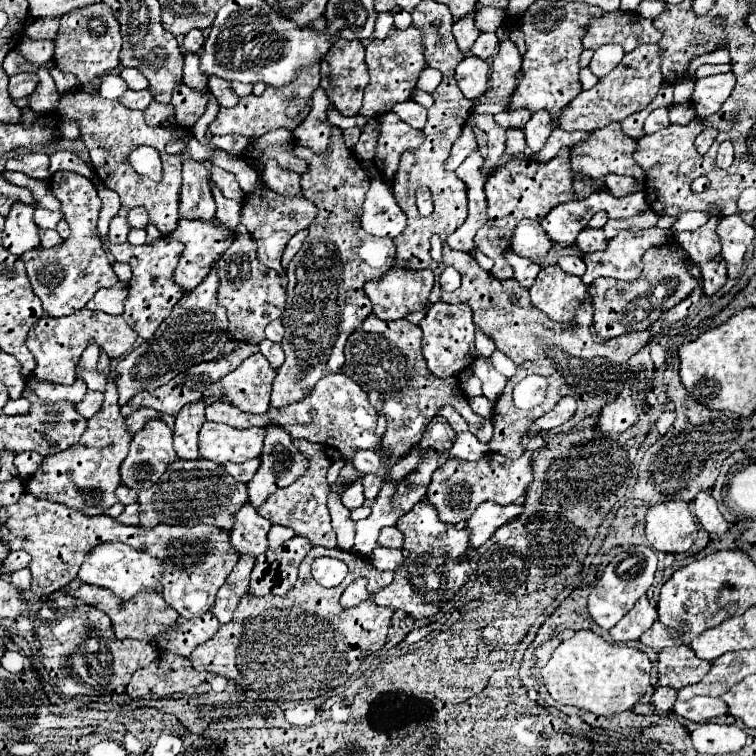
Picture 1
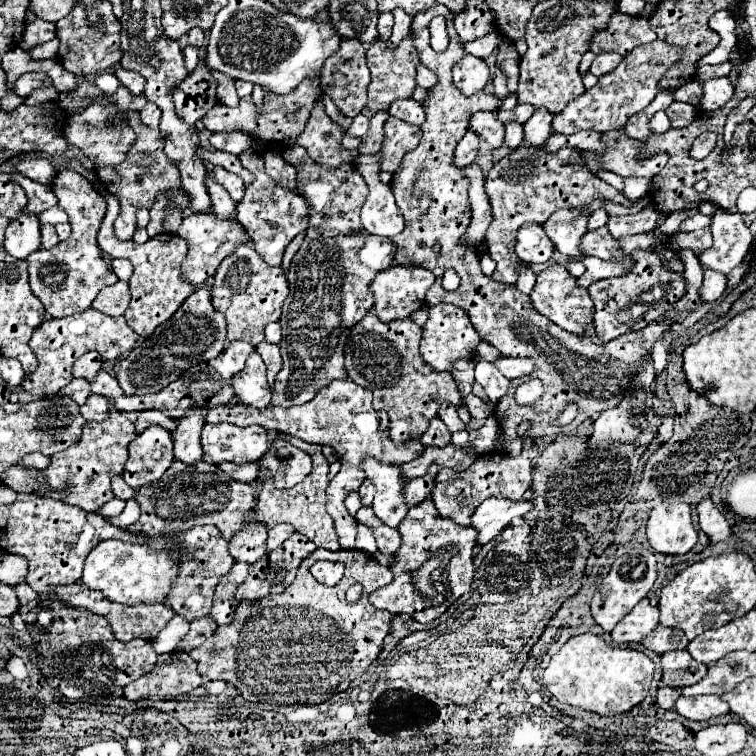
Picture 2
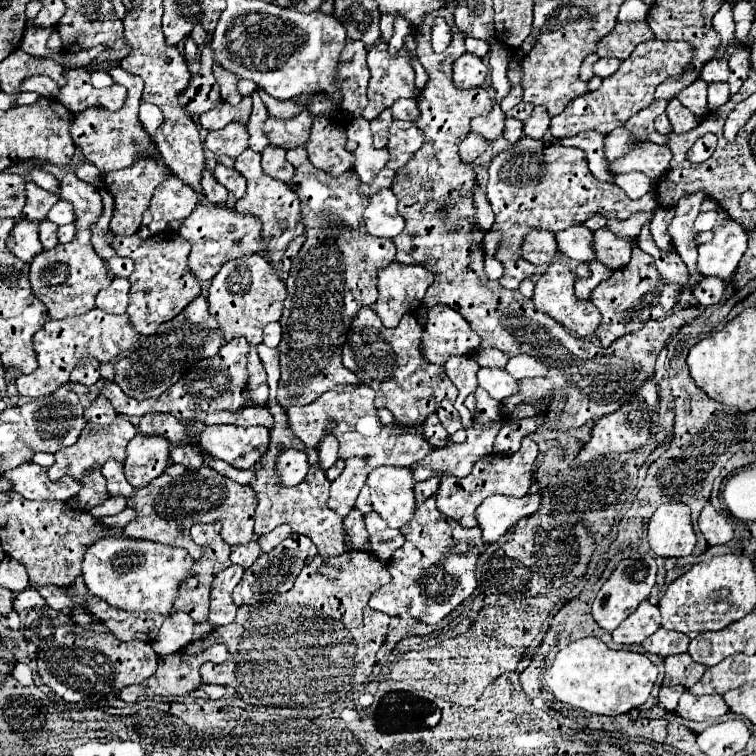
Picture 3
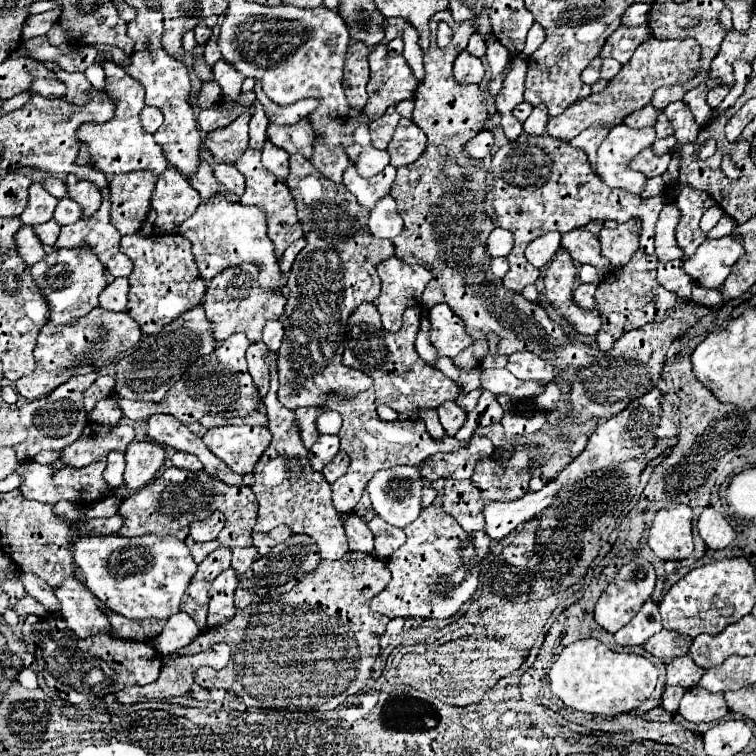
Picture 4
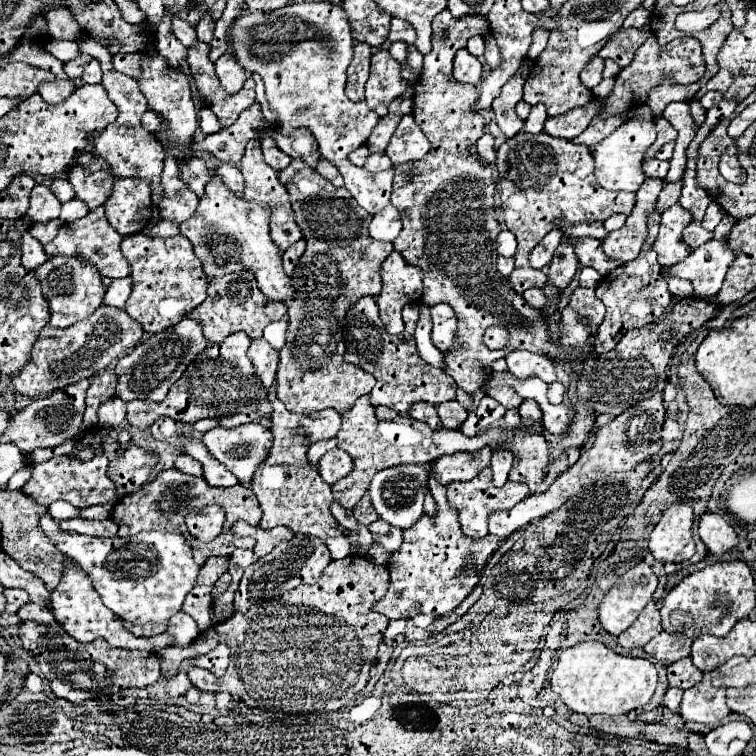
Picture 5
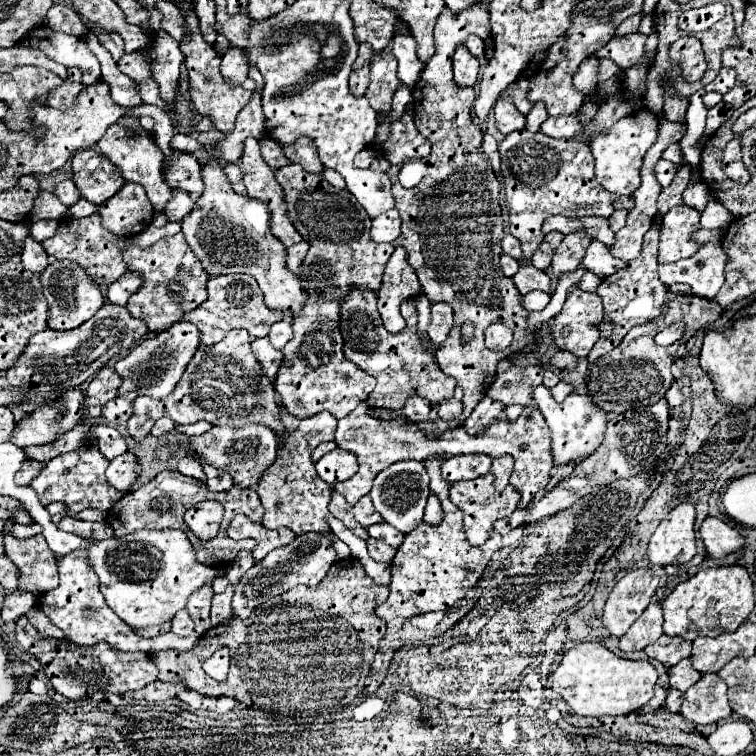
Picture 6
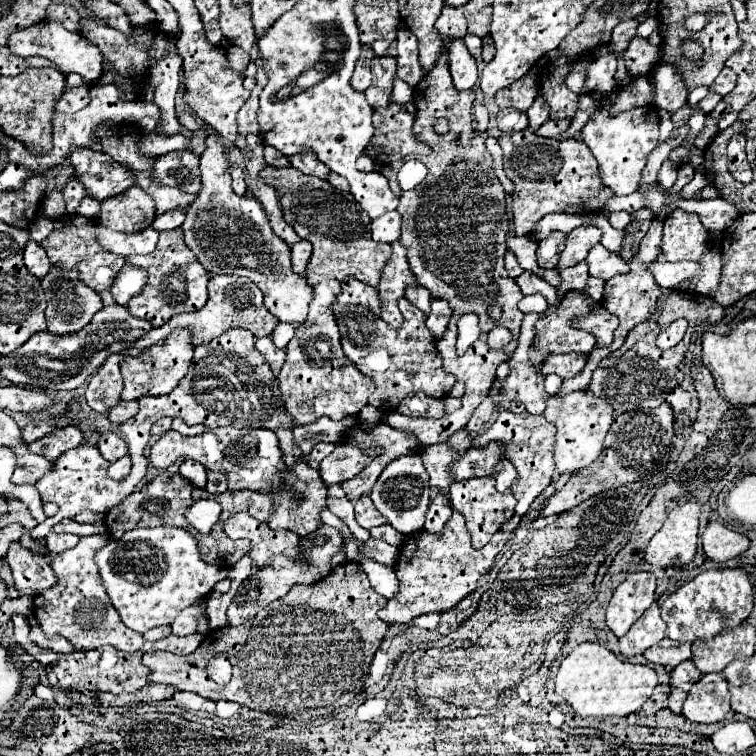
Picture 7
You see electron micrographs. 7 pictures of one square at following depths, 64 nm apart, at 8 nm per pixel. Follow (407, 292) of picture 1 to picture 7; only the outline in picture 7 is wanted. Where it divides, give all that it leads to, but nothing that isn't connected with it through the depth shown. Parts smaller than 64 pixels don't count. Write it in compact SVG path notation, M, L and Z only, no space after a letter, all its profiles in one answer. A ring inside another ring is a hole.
M394 242L392 248L394 252L382 270L378 294L382 300L382 320L392 328L400 328L402 314L398 310L398 300L406 296L406 288L416 282L416 276L408 266L406 248L402 248L398 242Z

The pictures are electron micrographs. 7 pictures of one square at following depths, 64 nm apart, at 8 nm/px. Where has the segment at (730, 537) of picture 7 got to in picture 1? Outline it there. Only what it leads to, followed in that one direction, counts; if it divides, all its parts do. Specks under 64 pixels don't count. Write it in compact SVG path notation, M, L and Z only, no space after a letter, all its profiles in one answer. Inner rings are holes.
M702 490L696 496L696 500L694 500L694 514L700 520L700 524L704 526L704 530L708 530L708 534L712 538L722 536L728 530L728 522L720 514L720 510L716 506L716 500L712 498L710 490Z

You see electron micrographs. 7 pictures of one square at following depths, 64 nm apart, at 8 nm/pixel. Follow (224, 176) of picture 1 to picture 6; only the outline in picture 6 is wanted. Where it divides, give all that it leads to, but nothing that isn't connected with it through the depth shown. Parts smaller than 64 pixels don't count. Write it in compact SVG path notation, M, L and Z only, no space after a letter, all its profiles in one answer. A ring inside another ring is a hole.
M224 164L222 170L228 176L228 182L230 182L232 190L238 192L238 194L244 194L246 188L244 188L244 182L242 182L242 170L240 170L240 166L238 164Z

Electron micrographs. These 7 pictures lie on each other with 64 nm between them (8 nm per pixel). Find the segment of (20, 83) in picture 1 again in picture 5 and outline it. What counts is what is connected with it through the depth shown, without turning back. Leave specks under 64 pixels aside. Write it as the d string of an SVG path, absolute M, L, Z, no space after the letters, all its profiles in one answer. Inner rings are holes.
M52 80L52 82L42 82L38 86L38 94L50 104L66 100L72 92L74 92L74 84L70 80Z

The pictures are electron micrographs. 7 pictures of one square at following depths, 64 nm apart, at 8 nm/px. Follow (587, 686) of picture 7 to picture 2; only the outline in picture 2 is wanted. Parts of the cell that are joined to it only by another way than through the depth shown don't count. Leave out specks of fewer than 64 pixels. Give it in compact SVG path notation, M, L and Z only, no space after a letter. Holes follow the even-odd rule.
M586 632L572 636L556 652L556 656L552 656L548 668L544 670L544 686L564 704L578 706L600 716L616 716L632 710L646 698L652 674L654 662L644 652L612 648L600 636Z

